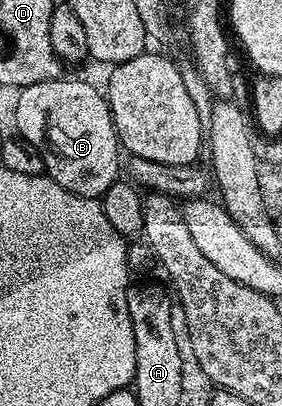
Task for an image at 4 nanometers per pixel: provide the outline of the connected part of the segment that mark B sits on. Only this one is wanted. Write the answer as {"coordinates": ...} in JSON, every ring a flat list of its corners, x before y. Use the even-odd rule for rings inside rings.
{"coordinates":[[68,77,21,88,16,110,17,134,42,157,47,176,65,190,84,198,101,198,119,178,120,146,103,92]]}

